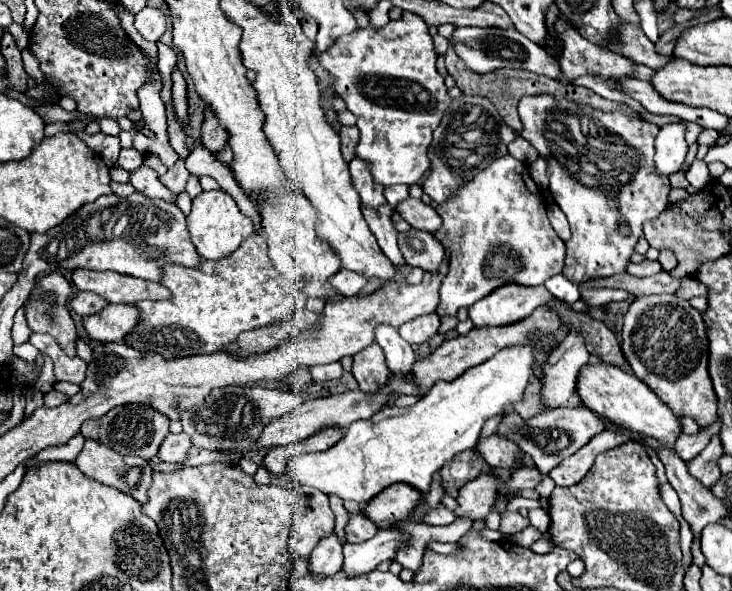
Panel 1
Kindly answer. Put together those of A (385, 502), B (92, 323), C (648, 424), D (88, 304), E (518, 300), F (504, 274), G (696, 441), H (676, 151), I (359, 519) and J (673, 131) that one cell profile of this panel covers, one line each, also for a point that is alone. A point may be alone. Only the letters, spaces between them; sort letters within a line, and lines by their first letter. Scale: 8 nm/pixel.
A
B
C
D
E
F
G
H J
I

